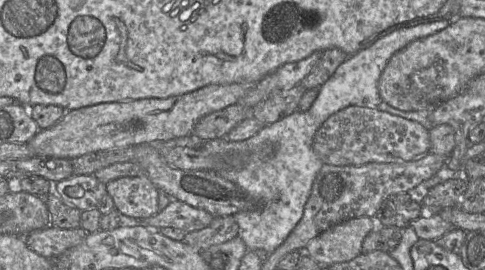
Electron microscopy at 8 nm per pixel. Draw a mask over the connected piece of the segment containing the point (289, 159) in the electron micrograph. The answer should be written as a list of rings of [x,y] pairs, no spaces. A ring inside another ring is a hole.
[[[445,18],[416,26],[400,28],[376,40],[359,52],[349,55],[348,58],[336,69],[334,74],[319,88],[319,94],[310,109],[301,112],[296,110],[291,115],[263,127],[256,135],[240,142],[230,142],[224,138],[209,140],[202,143],[202,149],[213,156],[228,157],[239,155],[247,162],[235,168],[223,164],[217,173],[228,181],[233,182],[245,191],[255,202],[255,209],[241,211],[233,215],[239,226],[238,236],[245,242],[249,251],[263,249],[269,254],[273,253],[290,235],[303,217],[305,205],[310,197],[314,180],[316,179],[324,162],[313,151],[313,140],[322,124],[333,114],[349,106],[377,108],[382,99],[379,94],[379,79],[391,57],[404,49],[412,42],[433,35],[446,28],[451,18]],[[262,144],[271,144],[273,154],[264,159],[251,160],[249,157],[254,148]]]

